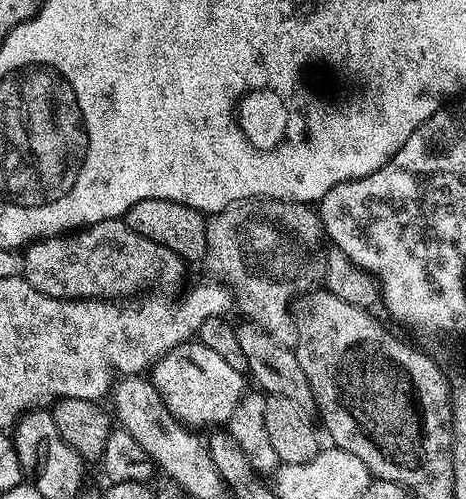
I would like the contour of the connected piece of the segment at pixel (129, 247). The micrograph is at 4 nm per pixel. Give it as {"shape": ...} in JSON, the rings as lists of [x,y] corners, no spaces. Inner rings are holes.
{"shape":[[[124,218],[99,221],[72,233],[38,239],[23,251],[24,278],[35,289],[60,299],[133,297],[142,289],[156,288],[153,287],[156,283],[179,282],[185,275],[185,267],[186,260],[135,233]]]}

